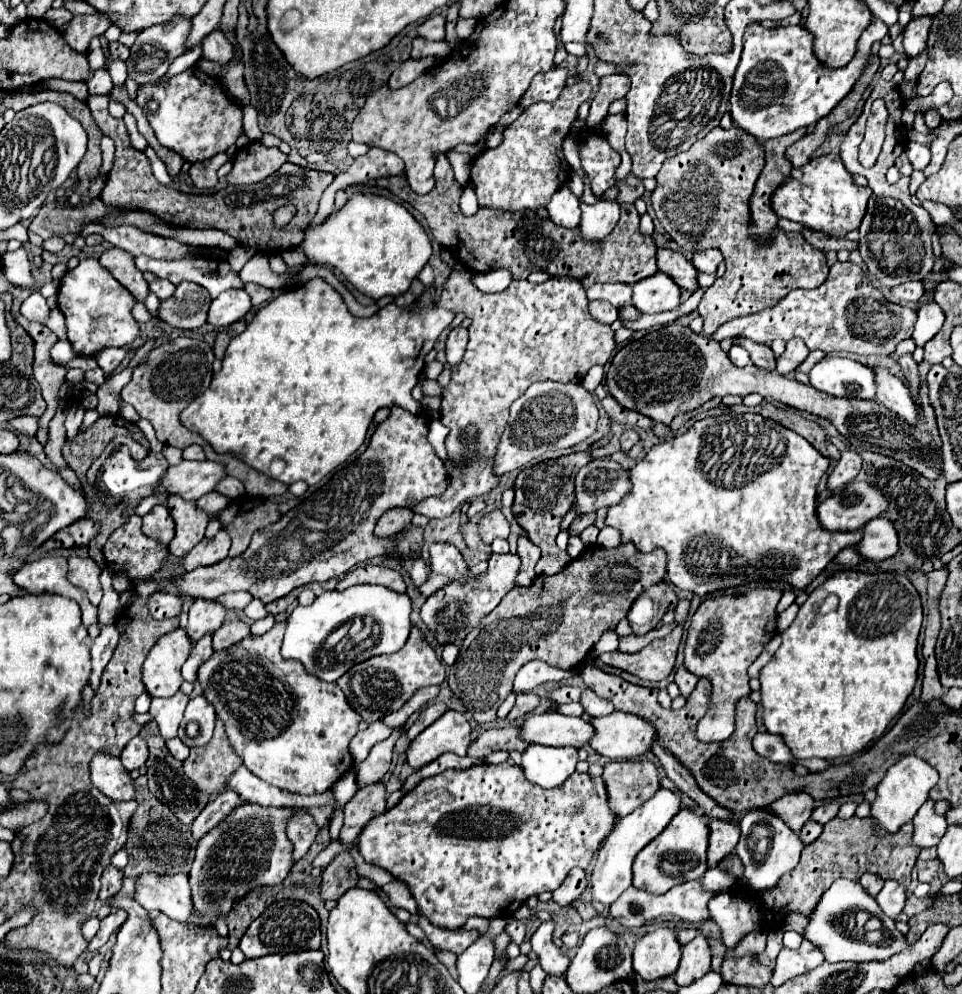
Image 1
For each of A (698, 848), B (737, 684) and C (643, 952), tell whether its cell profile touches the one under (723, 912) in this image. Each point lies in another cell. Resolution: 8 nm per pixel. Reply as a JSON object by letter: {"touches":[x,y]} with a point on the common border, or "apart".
{"A":"apart","B":"apart","C":"apart"}

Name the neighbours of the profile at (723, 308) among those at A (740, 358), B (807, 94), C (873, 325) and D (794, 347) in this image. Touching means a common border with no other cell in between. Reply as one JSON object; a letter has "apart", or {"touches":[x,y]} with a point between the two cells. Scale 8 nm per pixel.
{"A":"apart","B":{"touches":[750,134]},"C":{"touches":[775,303]},"D":"apart"}

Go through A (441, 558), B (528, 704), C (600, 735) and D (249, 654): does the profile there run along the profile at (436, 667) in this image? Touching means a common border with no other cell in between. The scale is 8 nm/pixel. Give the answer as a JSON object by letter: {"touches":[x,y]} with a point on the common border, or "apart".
{"A":"apart","B":"apart","C":"apart","D":{"touches":[348,701]}}

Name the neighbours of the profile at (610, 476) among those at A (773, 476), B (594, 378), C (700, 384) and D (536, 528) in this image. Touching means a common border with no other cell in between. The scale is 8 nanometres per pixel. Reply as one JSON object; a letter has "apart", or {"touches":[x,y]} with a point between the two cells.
{"A":{"touches":[625,493]},"B":"apart","C":"apart","D":{"touches":[573,481]}}

